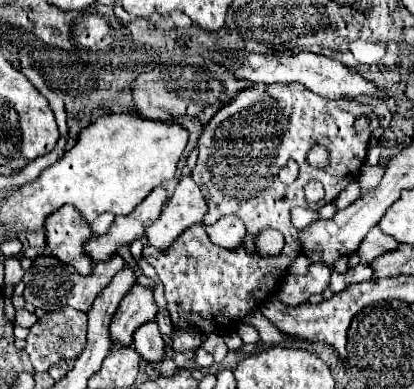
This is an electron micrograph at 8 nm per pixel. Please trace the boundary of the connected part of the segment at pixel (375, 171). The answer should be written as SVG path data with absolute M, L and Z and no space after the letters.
M364 164L362 172L360 172L360 178L358 178L358 182L360 182L360 196L366 196L368 192L372 192L380 184L382 174L384 174L384 168L380 164L376 164L376 166Z

